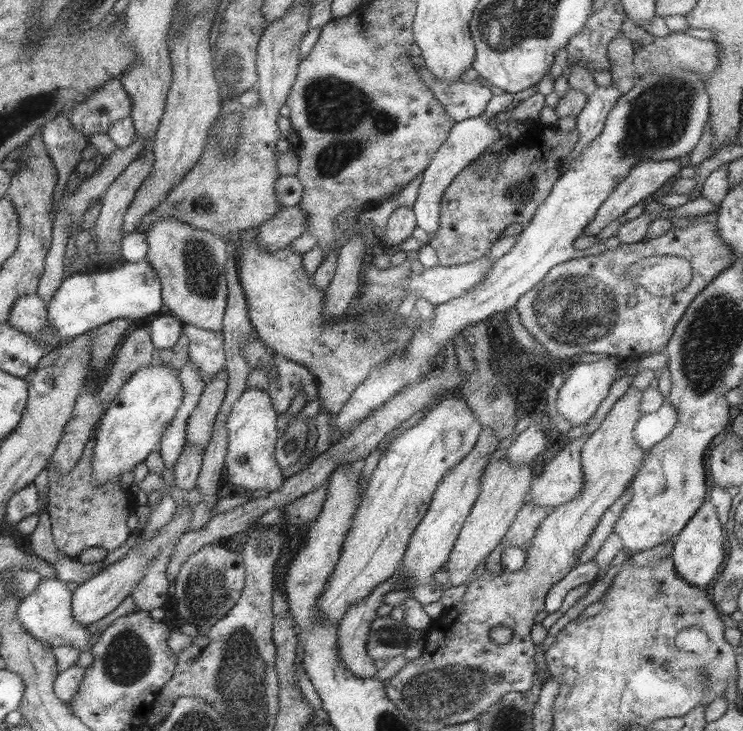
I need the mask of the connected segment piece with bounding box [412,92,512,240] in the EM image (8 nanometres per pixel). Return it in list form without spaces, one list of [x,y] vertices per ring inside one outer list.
[[[511,93],[501,94],[500,96],[491,96],[485,111],[475,119],[467,118],[465,121],[454,121],[449,129],[446,139],[439,145],[429,165],[422,171],[421,184],[417,197],[412,205],[413,214],[416,220],[416,226],[427,233],[427,240],[433,237],[435,229],[439,227],[439,202],[443,191],[453,181],[453,178],[462,172],[471,161],[474,161],[483,151],[489,148],[491,143],[498,141],[501,134],[497,129],[491,129],[487,123],[490,117],[498,112],[505,111],[510,106],[512,99]]]

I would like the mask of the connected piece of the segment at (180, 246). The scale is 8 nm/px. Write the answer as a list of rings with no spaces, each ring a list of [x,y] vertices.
[[[169,216],[153,222],[143,234],[148,246],[146,260],[159,277],[163,306],[185,325],[222,332],[227,298],[226,241],[217,234],[193,228]]]

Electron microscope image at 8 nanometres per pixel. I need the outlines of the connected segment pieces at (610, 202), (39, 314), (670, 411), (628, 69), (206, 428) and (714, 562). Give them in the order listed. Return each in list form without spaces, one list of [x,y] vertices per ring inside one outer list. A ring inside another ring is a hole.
[[[639,159],[639,161],[637,161],[628,171],[627,176],[620,181],[620,184],[615,186],[615,190],[603,200],[603,203],[601,203],[601,206],[598,208],[598,212],[593,216],[593,220],[583,228],[583,234],[581,235],[596,236],[599,234],[602,228],[605,228],[605,225],[611,222],[611,220],[616,220],[618,216],[627,212],[642,199],[648,199],[650,195],[653,196],[653,192],[661,188],[669,178],[678,172],[680,167],[679,162],[676,161]]]
[[[37,292],[23,294],[13,302],[8,322],[33,339],[45,340],[49,348],[60,342],[47,327],[47,314],[47,304],[39,298]]]
[[[667,401],[655,411],[642,414],[633,427],[633,440],[645,453],[665,438],[677,423],[677,410]]]
[[[617,35],[609,42],[606,52],[612,64],[612,84],[621,95],[626,94],[634,86],[633,45],[625,35]]]
[[[225,369],[213,374],[209,382],[204,384],[200,399],[187,418],[187,442],[197,450],[204,450],[211,438],[215,415],[227,390],[227,379]]]
[[[703,502],[695,515],[685,524],[685,527],[676,534],[672,543],[673,565],[677,574],[690,586],[705,591],[705,587],[717,576],[717,568],[727,554],[725,534],[718,522],[715,506],[711,502]]]

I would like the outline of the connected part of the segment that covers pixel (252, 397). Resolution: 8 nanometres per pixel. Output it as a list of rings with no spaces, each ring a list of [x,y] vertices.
[[[246,388],[239,399],[231,405],[225,419],[225,430],[228,430],[227,453],[223,476],[233,486],[241,486],[250,492],[266,490],[271,492],[279,489],[285,480],[281,468],[274,457],[274,444],[277,440],[276,416],[273,402],[263,388]]]

